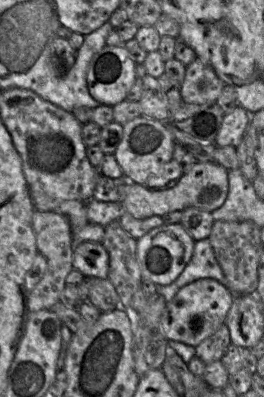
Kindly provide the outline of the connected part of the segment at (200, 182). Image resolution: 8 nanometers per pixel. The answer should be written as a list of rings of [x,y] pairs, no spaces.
[[[196,162],[188,172],[167,189],[150,189],[145,185],[140,185],[127,181],[124,187],[124,199],[121,206],[124,212],[137,219],[150,218],[173,212],[184,211],[188,208],[196,208],[212,213],[220,208],[228,195],[228,170],[216,162]]]

